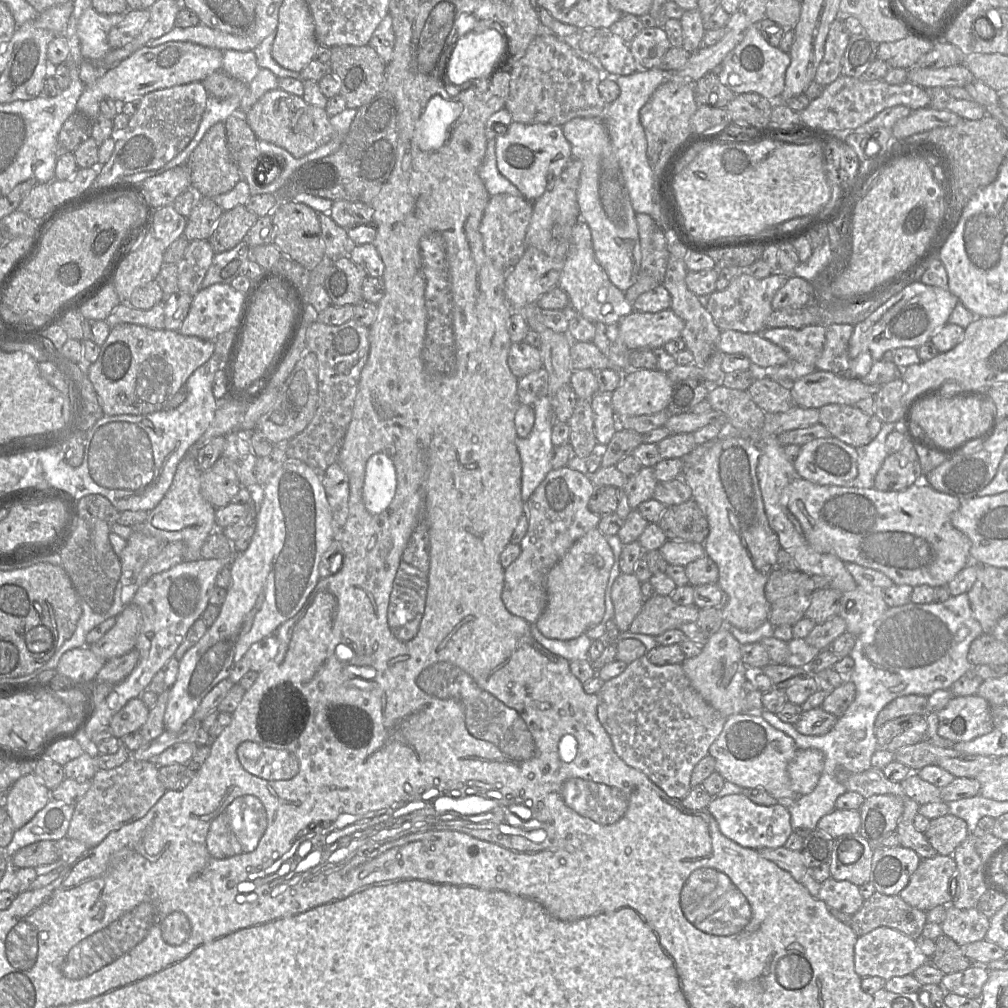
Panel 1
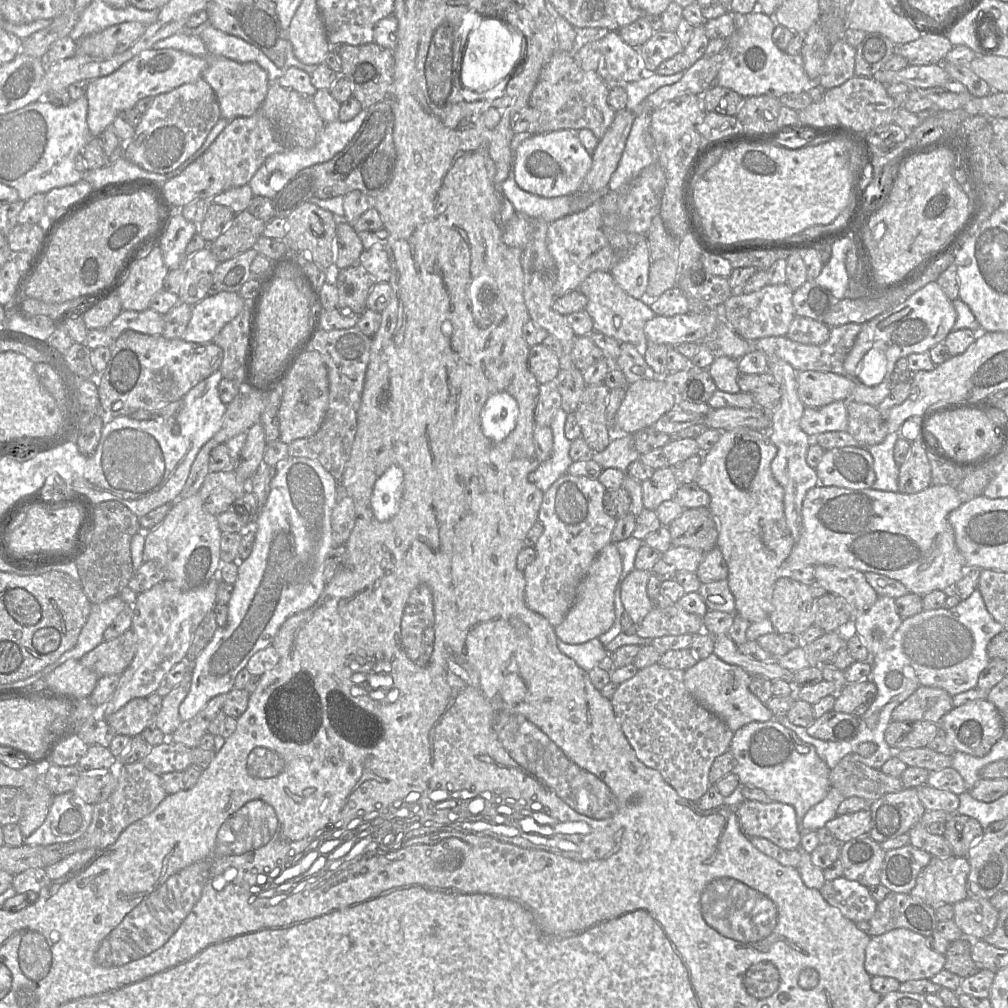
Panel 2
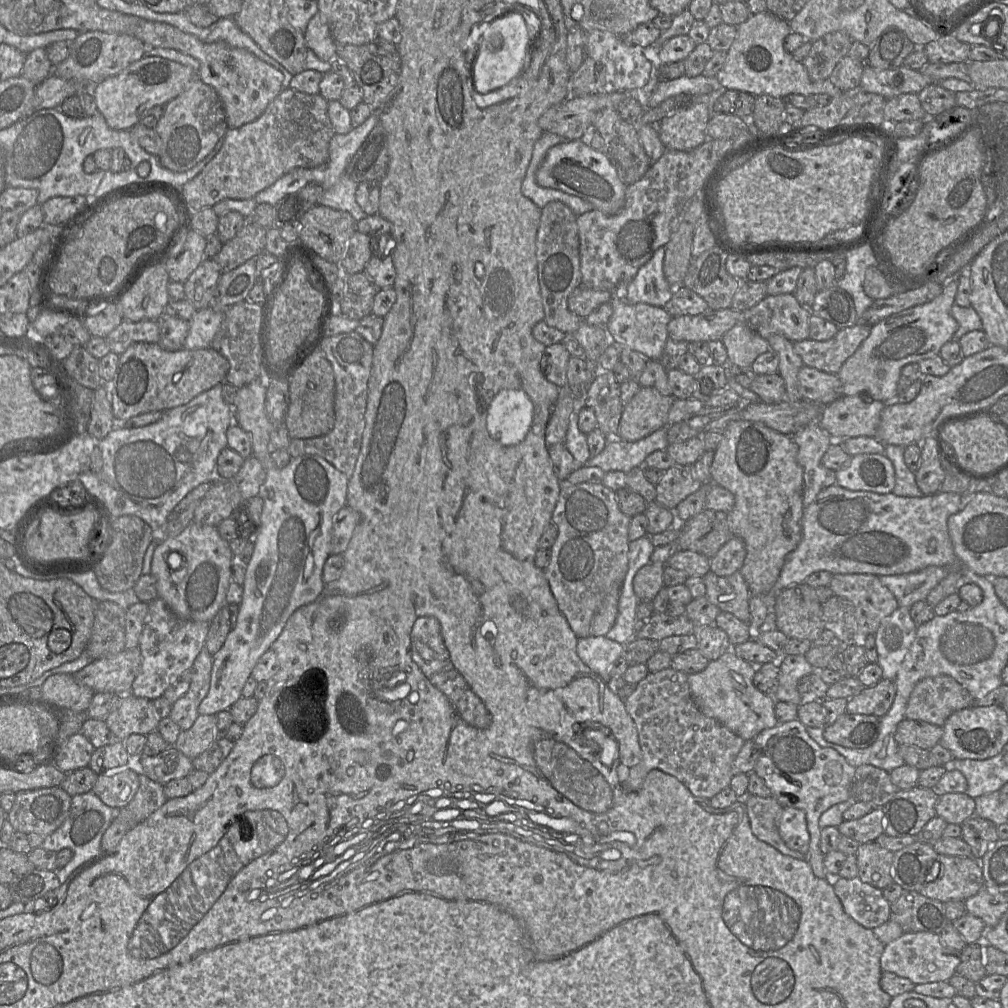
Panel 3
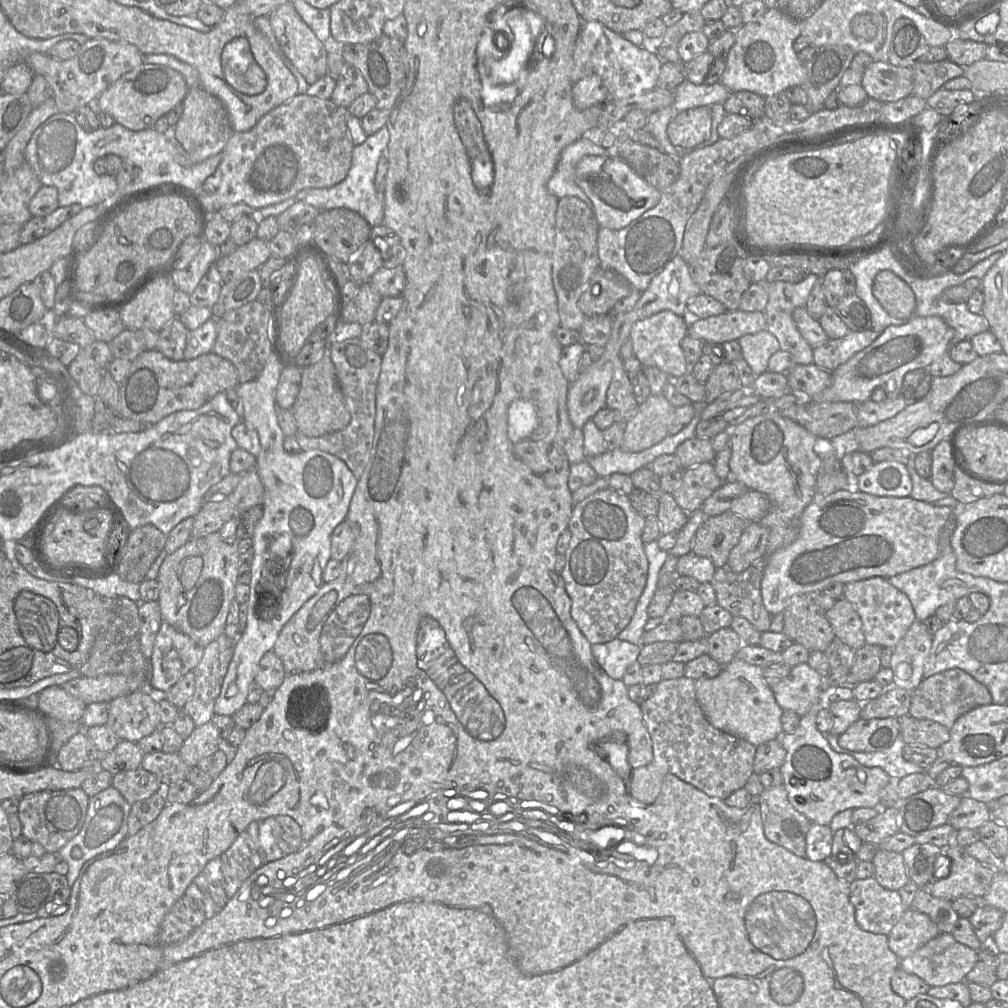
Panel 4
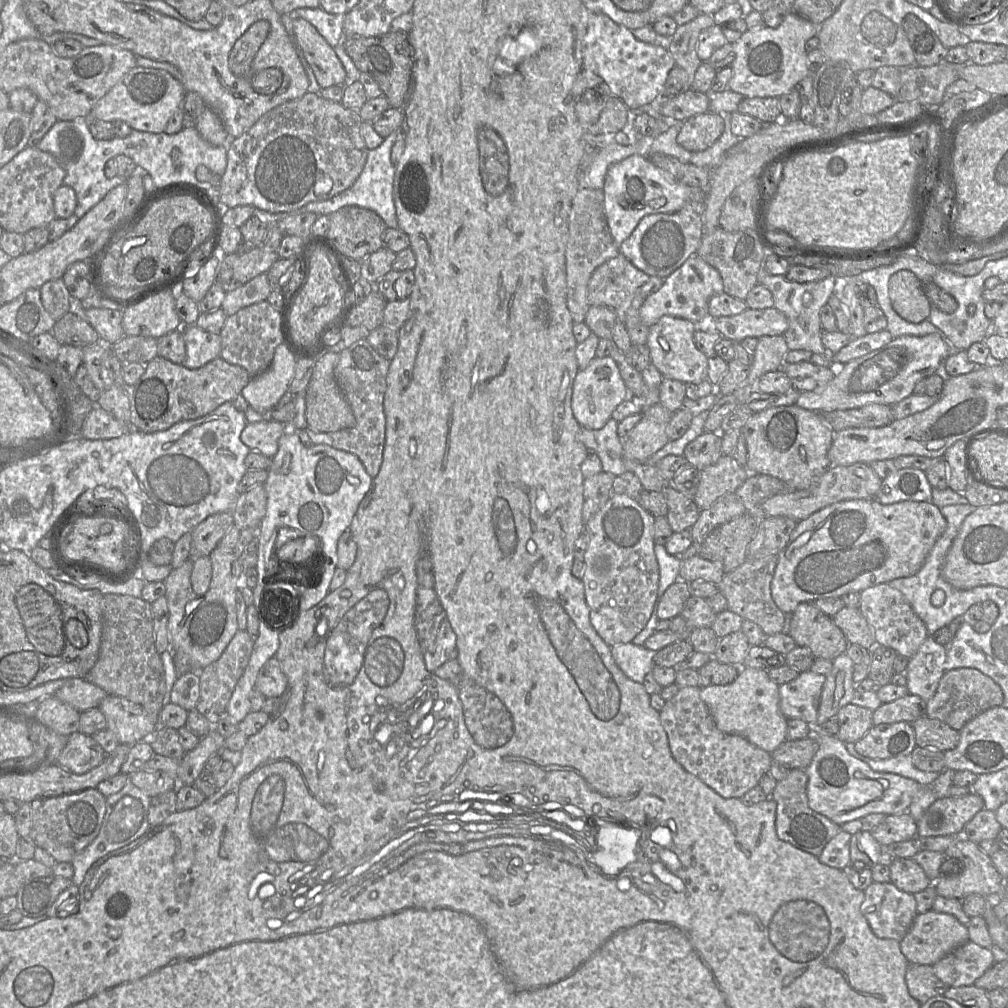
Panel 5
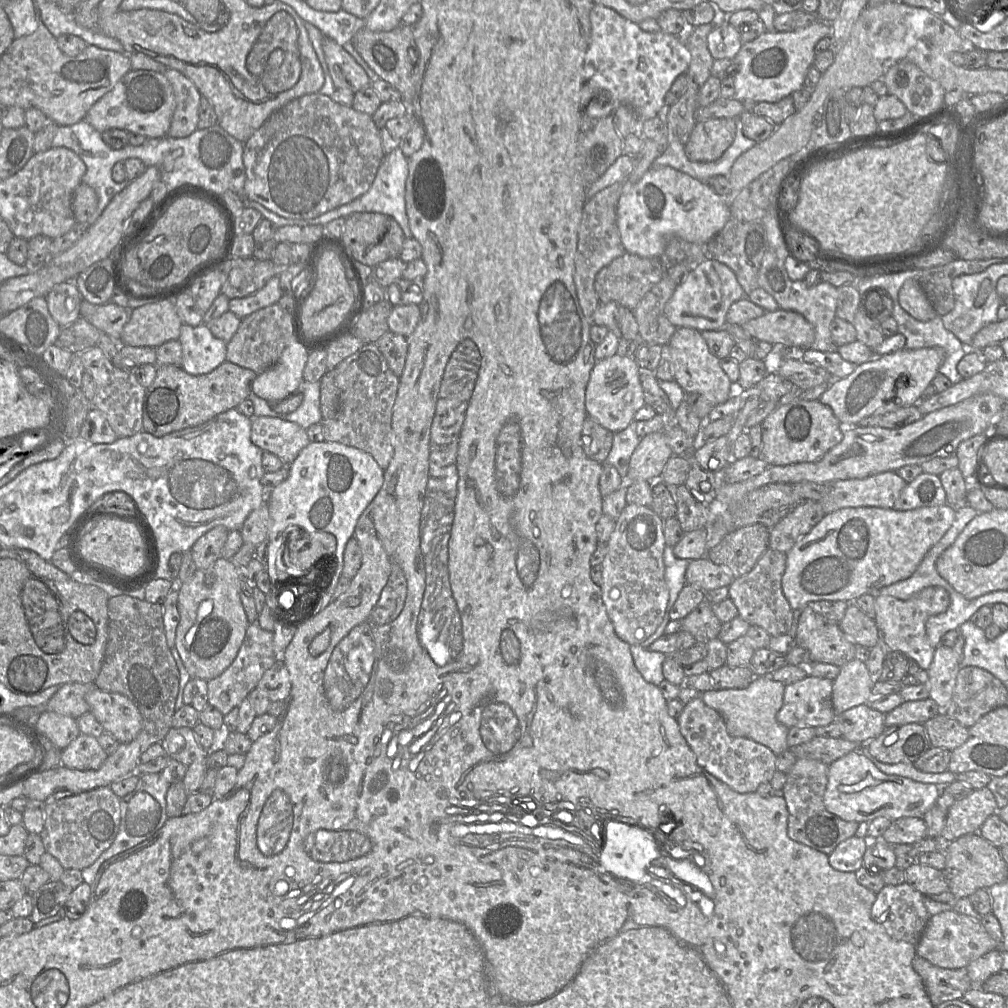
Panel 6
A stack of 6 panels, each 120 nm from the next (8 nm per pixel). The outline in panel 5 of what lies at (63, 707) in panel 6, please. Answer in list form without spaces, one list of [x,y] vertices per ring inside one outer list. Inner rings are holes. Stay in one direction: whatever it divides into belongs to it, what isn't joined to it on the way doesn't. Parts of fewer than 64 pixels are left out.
[[[69,678],[54,696],[77,711],[84,712],[99,707],[108,694],[85,678]]]

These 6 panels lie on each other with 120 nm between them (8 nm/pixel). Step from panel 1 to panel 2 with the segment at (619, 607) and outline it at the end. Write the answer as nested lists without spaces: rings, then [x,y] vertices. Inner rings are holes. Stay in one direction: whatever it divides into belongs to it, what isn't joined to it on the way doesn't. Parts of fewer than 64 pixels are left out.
[[[634,569],[623,580],[620,596],[633,624],[639,624],[654,607],[648,595],[650,571]]]

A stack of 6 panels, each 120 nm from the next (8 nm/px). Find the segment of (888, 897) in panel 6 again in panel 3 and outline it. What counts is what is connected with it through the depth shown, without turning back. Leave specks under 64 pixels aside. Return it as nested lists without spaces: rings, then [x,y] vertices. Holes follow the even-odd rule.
[[[833,878],[832,885],[845,912],[858,924],[873,930],[890,920],[890,903],[882,890],[860,878]]]

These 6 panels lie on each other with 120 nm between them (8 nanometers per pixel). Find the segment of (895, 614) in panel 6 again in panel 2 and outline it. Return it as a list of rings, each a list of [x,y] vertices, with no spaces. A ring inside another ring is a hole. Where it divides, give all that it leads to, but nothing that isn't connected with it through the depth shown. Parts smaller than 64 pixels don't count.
[[[828,565],[814,566],[815,580],[829,593],[840,596],[849,606],[850,624],[868,611],[878,598],[863,572]]]

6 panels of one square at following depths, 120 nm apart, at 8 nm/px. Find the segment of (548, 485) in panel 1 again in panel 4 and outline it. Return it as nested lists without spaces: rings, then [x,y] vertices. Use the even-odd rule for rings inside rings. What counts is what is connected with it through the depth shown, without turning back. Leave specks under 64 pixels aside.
[[[609,486],[573,506],[568,523],[571,538],[564,555],[557,555],[556,570],[562,576],[571,599],[571,616],[591,644],[606,643],[617,638],[635,613],[648,579],[649,563],[642,540],[645,519],[634,510],[626,494]]]

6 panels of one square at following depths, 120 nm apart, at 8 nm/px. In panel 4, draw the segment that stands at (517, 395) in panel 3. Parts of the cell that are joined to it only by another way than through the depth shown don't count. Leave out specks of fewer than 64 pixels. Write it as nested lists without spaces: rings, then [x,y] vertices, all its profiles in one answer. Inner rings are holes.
[[[523,399],[514,400],[507,410],[507,435],[512,442],[529,436],[537,426],[537,411],[534,405]]]

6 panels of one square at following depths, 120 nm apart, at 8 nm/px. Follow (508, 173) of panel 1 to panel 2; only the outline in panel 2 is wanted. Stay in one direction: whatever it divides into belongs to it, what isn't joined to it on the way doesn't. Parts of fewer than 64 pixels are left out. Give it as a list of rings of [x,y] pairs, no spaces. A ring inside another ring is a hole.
[[[568,129],[532,134],[514,151],[512,170],[517,185],[529,193],[552,198],[579,192],[592,166],[592,156],[577,134]]]

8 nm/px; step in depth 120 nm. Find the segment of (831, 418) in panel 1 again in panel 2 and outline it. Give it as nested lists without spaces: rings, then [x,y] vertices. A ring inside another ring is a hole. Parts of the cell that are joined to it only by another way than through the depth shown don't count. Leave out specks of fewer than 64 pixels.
[[[847,400],[848,424],[846,432],[858,441],[858,447],[871,447],[881,443],[888,434],[884,413],[869,404]]]

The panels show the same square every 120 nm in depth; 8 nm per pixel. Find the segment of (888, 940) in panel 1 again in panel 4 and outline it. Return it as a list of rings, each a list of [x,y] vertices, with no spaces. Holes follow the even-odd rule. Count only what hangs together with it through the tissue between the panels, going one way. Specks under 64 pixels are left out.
[[[941,933],[928,941],[912,955],[900,960],[899,969],[915,974],[930,987],[964,982],[966,975],[977,961],[978,951],[954,939],[951,934]]]

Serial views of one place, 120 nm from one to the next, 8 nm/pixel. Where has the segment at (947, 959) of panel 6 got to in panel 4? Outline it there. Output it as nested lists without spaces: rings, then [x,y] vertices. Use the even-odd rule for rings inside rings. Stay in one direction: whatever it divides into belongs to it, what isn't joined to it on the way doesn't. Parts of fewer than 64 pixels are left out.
[[[907,908],[888,935],[889,947],[901,960],[939,934],[938,927],[928,915]]]

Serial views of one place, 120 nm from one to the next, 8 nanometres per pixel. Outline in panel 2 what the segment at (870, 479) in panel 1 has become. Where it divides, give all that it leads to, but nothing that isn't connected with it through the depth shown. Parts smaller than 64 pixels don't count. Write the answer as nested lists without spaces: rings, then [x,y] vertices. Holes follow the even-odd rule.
[[[890,432],[881,443],[865,447],[873,457],[876,479],[872,489],[898,492],[899,465],[893,457],[894,445],[898,438],[898,433]]]

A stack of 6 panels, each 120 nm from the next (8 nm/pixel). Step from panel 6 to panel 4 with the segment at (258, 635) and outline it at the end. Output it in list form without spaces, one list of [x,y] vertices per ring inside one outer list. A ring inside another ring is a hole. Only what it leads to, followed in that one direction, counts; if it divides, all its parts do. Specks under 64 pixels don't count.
[[[222,634],[204,648],[203,657],[193,670],[195,690],[181,709],[196,727],[211,722],[214,706],[232,660],[236,640]]]

